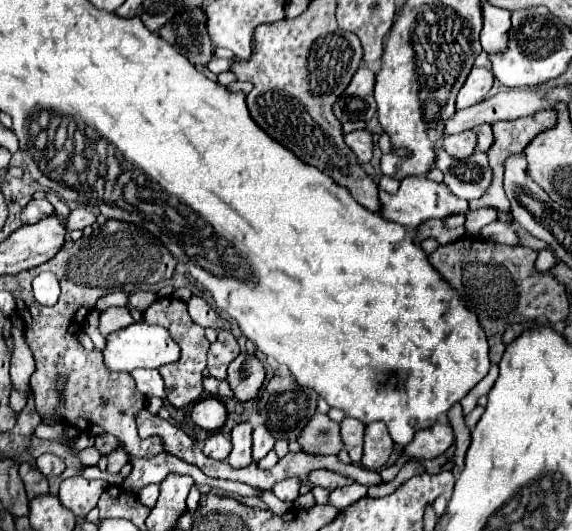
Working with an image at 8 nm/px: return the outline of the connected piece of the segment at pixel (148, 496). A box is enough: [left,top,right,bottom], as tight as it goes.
[139,485,159,507]

